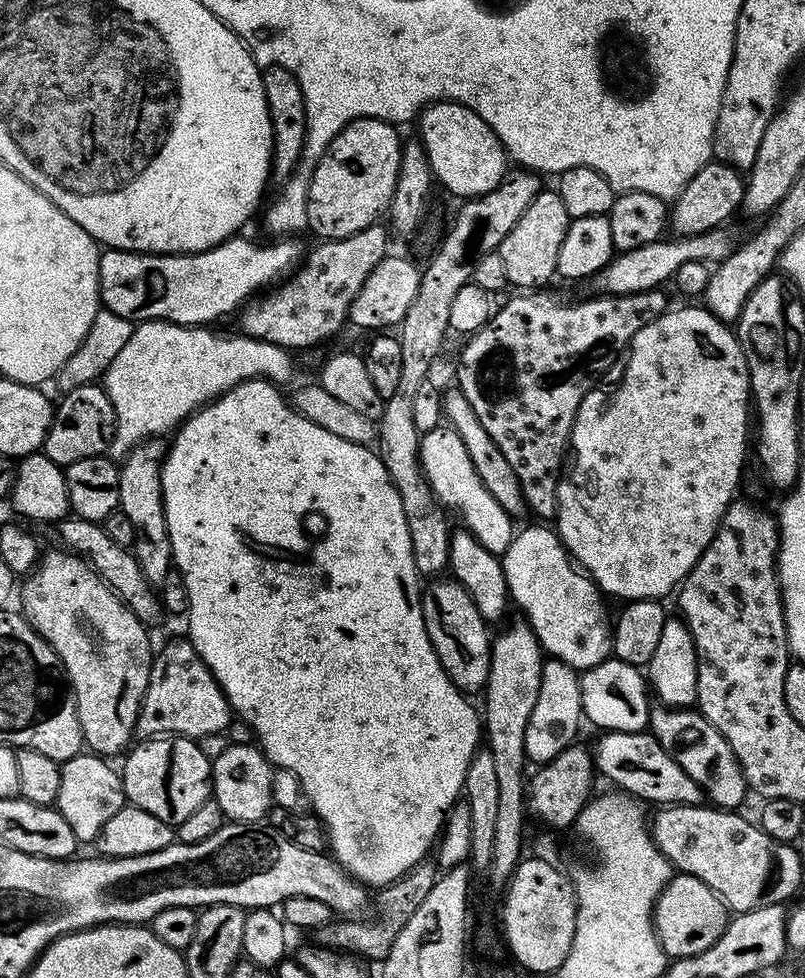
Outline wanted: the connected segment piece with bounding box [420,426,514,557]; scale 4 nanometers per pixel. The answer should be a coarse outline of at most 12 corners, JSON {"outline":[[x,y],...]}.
{"outline":[[451,426],[421,435],[420,464],[448,510],[502,557],[513,517]]}

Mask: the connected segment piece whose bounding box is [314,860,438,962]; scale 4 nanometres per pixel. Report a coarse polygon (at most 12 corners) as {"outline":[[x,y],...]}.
{"outline":[[421,861],[383,889],[376,918],[315,929],[321,947],[382,962],[430,894],[437,865]]}

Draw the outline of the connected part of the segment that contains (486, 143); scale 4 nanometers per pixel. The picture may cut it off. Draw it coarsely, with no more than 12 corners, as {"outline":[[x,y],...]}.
{"outline":[[464,104],[418,116],[435,183],[489,194],[506,173],[500,139]]}

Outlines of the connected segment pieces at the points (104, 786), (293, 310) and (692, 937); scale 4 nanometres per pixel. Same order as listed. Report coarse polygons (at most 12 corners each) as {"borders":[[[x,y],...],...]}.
{"borders":[[[109,761],[60,764],[56,811],[77,841],[95,841],[126,807]],[[377,222],[320,240],[238,313],[239,331],[312,348],[389,255]],[[673,875],[657,898],[668,958],[722,938],[729,909],[706,882]]]}

